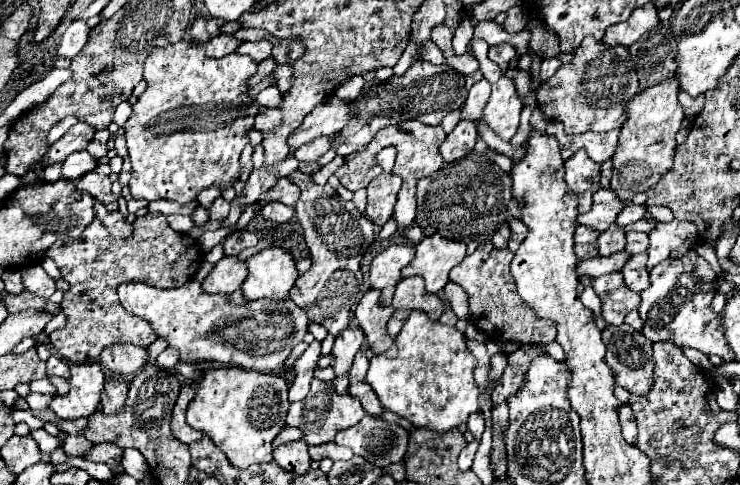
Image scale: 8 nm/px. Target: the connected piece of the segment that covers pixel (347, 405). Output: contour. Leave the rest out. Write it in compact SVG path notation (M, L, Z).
M313 380L311 382L311 390L309 390L309 396L299 400L299 402L293 402L291 408L289 408L289 414L287 414L287 420L285 424L287 426L293 426L293 428L299 428L303 432L303 442L305 444L325 444L325 442L331 442L335 438L337 432L357 424L361 418L365 416L363 408L361 408L361 402L349 394L345 396L339 396L335 394L331 382L321 382L321 380Z

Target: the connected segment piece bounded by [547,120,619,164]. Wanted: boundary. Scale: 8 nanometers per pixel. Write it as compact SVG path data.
M551 120L547 124L547 132L551 132L559 146L561 146L561 158L569 160L577 150L585 150L587 156L593 162L605 162L613 156L615 146L617 146L617 138L619 138L619 130L611 130L605 134L595 134L595 132L583 132L583 134L565 134L563 132L563 124Z

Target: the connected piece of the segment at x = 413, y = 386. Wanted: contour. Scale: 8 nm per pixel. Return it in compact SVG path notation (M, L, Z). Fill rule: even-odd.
M413 310L407 322L403 324L403 330L395 338L395 344L397 356L393 360L385 356L373 356L365 376L367 384L373 388L385 410L395 412L397 416L409 420L417 428L427 428L435 432L447 432L451 428L457 428L459 424L465 424L473 412L479 410L479 388L473 380L473 368L477 360L467 350L465 336L457 328L433 322L427 318L425 312Z

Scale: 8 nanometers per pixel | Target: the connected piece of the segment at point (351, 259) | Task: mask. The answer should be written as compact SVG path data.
M313 182L309 186L301 186L295 216L305 232L313 264L309 272L295 280L289 300L301 306L311 322L321 322L331 336L339 336L349 326L351 306L363 294L363 274L359 270L359 262L375 238L373 222L357 212L353 202L341 200L329 184L319 186Z

